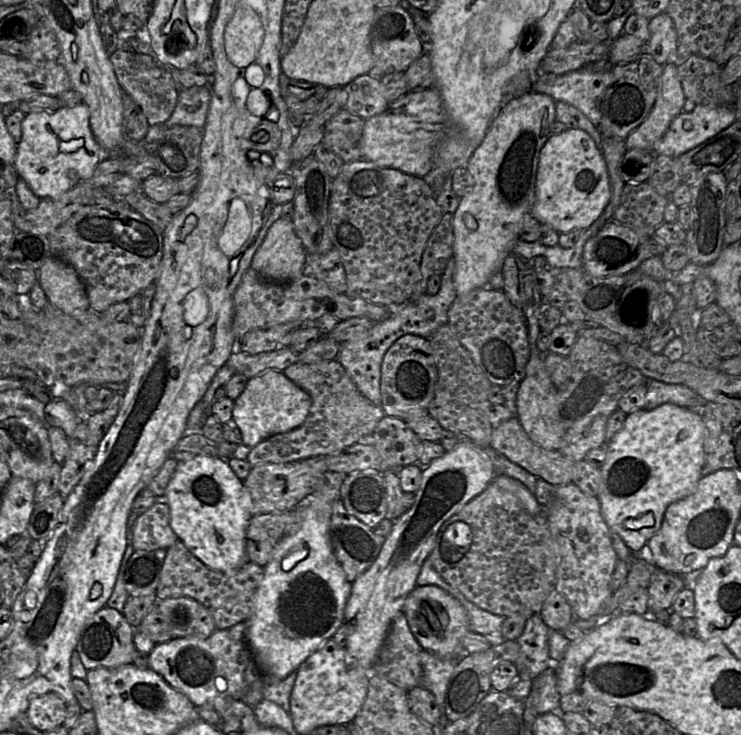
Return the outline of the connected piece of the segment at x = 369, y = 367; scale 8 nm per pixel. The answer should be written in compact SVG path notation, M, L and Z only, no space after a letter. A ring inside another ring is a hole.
M451 258L441 275L441 287L437 294L425 293L417 300L406 301L389 308L387 319L374 323L357 340L340 343L336 359L342 364L359 392L376 406L381 406L381 363L391 345L406 334L428 338L439 327L448 323L448 310L457 296L453 272L454 260Z

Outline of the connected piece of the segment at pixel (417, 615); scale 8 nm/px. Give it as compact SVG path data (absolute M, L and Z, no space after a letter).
M435 585L416 586L405 600L404 613L413 635L424 650L441 657L462 658L469 654L461 646L463 637L470 630L468 613L447 591Z

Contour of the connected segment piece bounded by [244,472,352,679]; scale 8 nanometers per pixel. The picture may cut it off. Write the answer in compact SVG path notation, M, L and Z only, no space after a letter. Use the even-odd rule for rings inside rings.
M323 473L324 483L317 489L314 493L308 495L304 498L301 503L297 506L302 509L302 523L299 529L291 535L285 536L276 546L272 557L268 564L264 567L264 576L256 592L253 604L253 610L250 618L248 619L248 630L245 635L245 641L250 648L252 655L256 664L263 674L265 674L268 679L284 679L293 671L297 670L299 666L316 650L318 650L327 640L331 639L333 634L338 630L338 628L345 622L345 607L352 590L352 582L347 579L346 573L343 570L341 564L335 557L333 552L330 537L329 537L329 525L332 513L332 504L339 500L340 498L340 488L343 480L347 474L343 473ZM296 550L306 550L307 555L304 559L299 561L291 570L285 571L282 569L283 560L293 551Z

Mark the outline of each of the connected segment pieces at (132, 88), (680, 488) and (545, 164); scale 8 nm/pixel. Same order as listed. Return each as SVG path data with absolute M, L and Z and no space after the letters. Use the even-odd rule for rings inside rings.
M116 50L109 58L123 92L140 106L149 126L164 123L171 116L178 101L178 85L170 72L170 69L175 68L160 65L155 55L135 50Z
M669 403L652 410L638 410L628 414L622 428L608 442L606 459L600 467L598 500L604 521L633 553L639 552L659 531L666 508L695 490L705 464L704 445L705 424L702 414Z
M581 129L551 135L540 150L531 215L558 233L586 230L603 213L610 197L607 165L594 140Z

